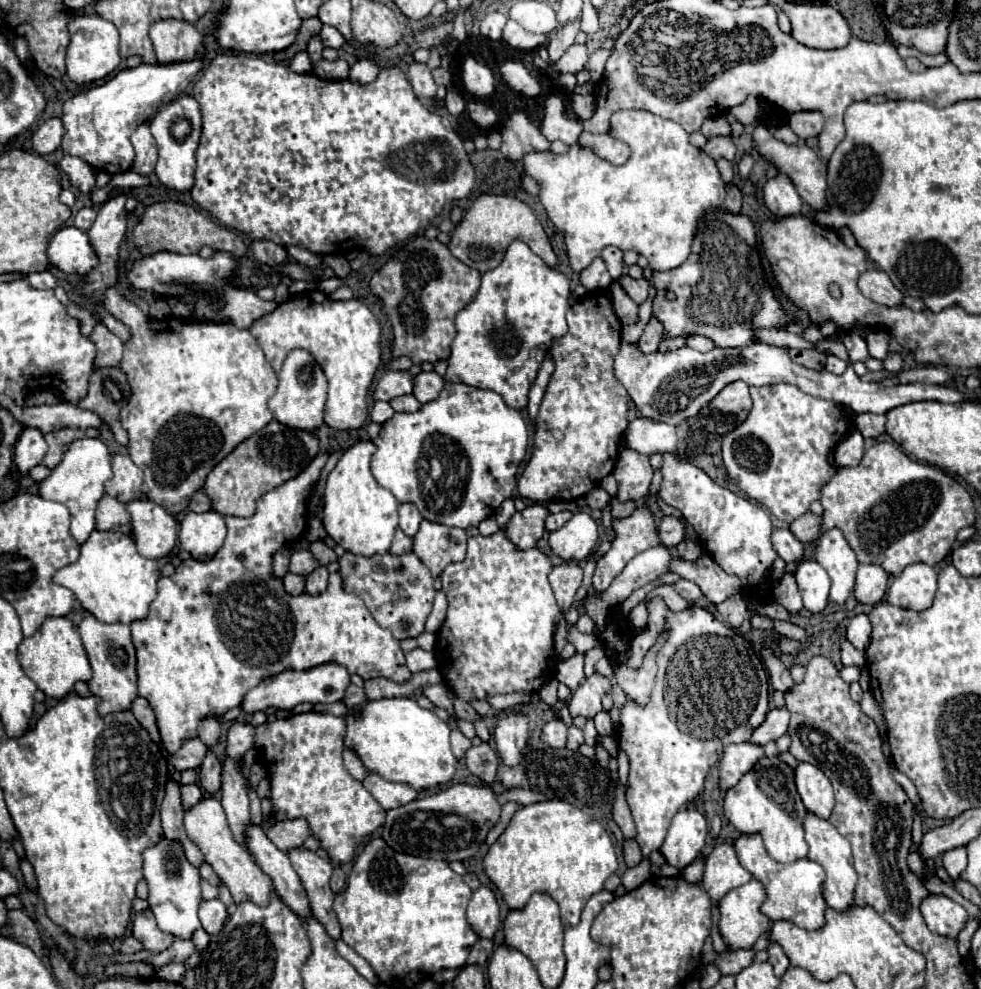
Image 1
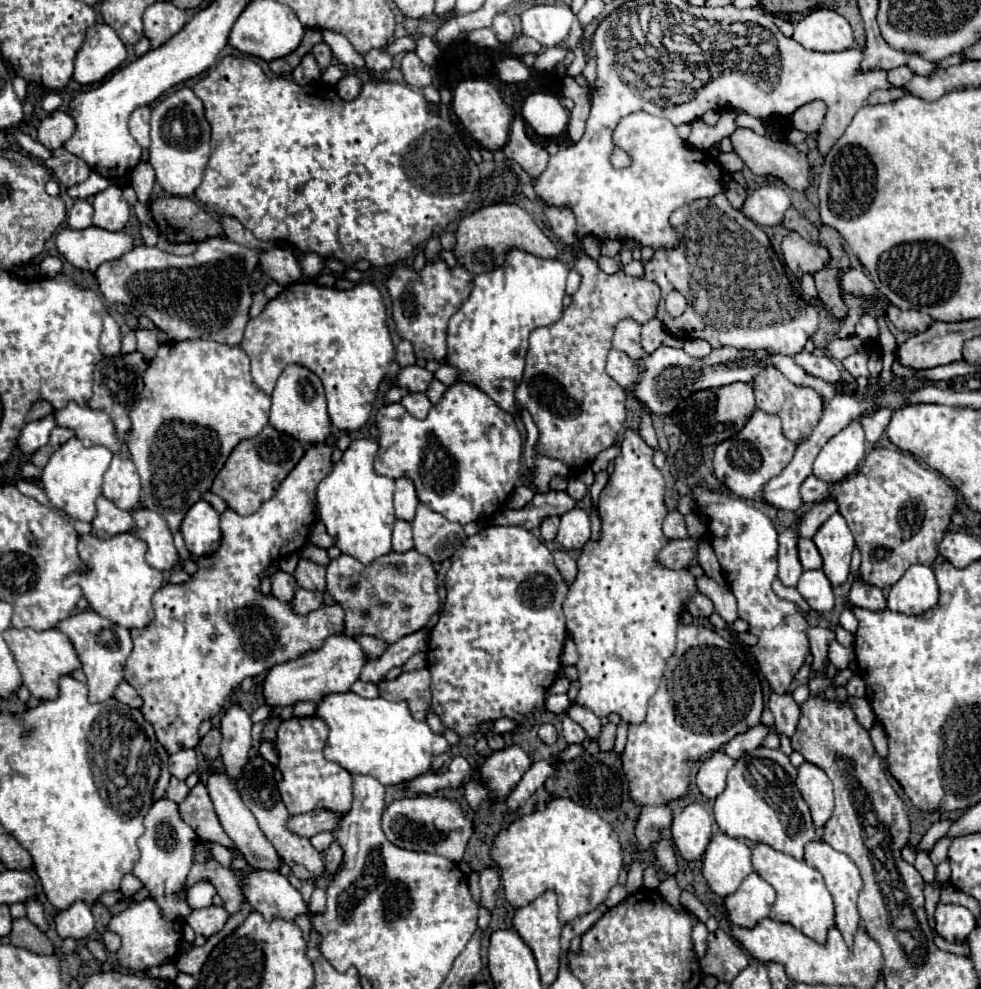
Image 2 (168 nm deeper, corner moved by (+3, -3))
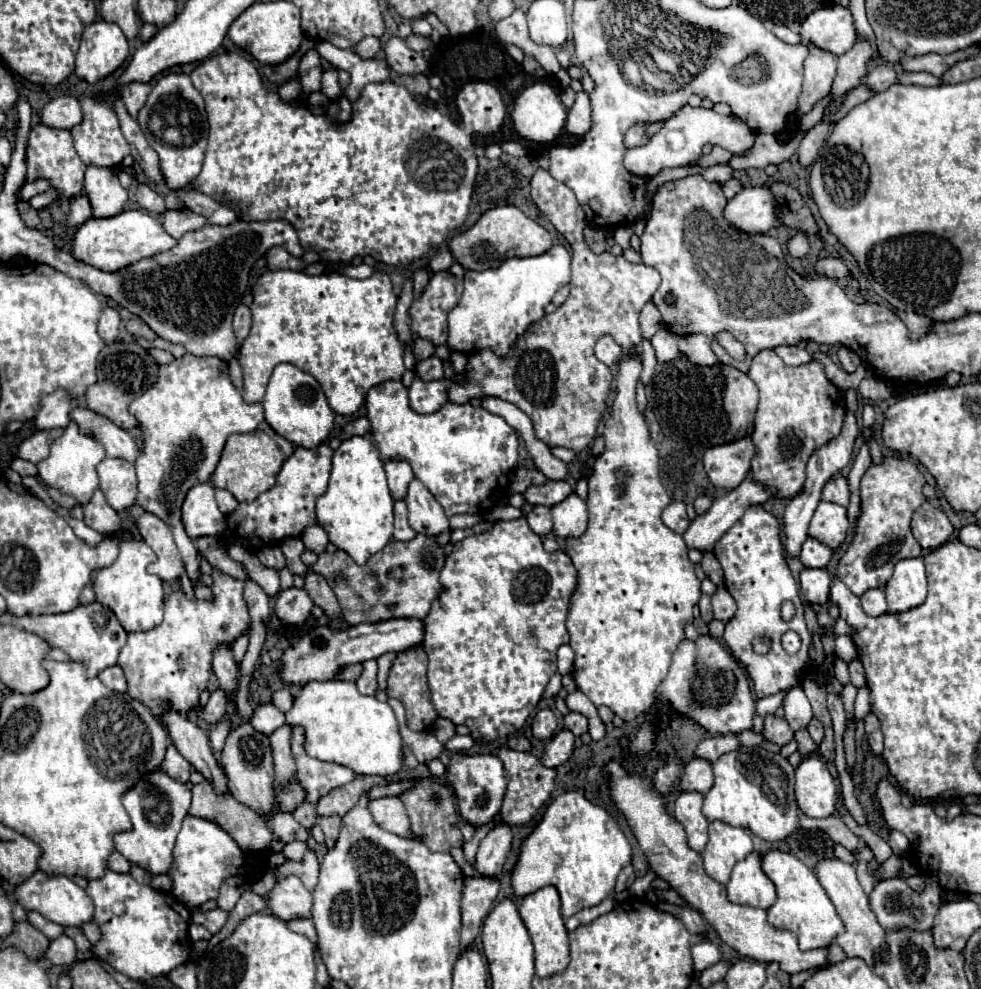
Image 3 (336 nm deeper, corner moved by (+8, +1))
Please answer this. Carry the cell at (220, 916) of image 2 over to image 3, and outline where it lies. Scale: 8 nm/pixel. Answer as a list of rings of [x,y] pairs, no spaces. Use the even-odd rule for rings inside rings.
[[[221,908],[207,910],[207,912],[197,912],[197,910],[195,910],[195,912],[191,912],[191,922],[205,926],[211,934],[219,932],[219,930],[223,928],[225,920],[227,920],[227,912],[225,912],[225,910],[221,910]]]

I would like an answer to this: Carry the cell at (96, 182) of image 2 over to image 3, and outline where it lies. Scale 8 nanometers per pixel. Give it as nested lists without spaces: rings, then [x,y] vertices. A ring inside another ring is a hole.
[[[50,188],[48,191],[31,198],[31,200],[28,201],[28,204],[32,208],[38,210],[40,208],[48,206],[49,204],[56,201],[58,198],[58,192],[55,189]]]

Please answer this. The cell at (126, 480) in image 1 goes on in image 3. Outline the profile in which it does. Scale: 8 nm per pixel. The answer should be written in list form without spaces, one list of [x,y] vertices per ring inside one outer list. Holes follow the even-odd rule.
[[[105,458],[97,466],[97,474],[99,474],[99,488],[105,492],[107,502],[117,512],[123,512],[135,504],[137,478],[133,464],[121,458]]]

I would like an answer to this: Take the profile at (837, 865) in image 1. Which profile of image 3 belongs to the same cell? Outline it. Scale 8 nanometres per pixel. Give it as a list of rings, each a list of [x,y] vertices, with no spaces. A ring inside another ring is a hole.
[[[825,858],[825,860],[817,862],[815,874],[817,874],[817,880],[821,882],[821,886],[825,888],[829,900],[833,902],[839,918],[845,924],[845,932],[839,934],[835,938],[835,942],[845,950],[845,954],[849,958],[857,956],[857,958],[863,958],[869,966],[873,966],[875,964],[875,954],[881,952],[881,948],[885,944],[885,930],[877,922],[875,914],[869,908],[869,900],[867,900],[861,884],[857,880],[855,868],[847,862],[843,862],[843,860],[839,860],[839,858]]]

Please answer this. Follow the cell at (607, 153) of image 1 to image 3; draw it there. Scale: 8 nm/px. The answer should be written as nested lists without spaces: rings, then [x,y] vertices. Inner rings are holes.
[[[685,106],[673,118],[665,120],[665,126],[661,128],[661,132],[653,134],[645,146],[627,150],[627,154],[623,158],[623,166],[631,174],[655,176],[657,172],[661,172],[665,168],[697,164],[697,160],[701,158],[701,148],[705,144],[721,146],[735,156],[745,156],[755,144],[755,132],[737,116],[719,116],[717,112],[701,108],[701,106],[699,108]]]

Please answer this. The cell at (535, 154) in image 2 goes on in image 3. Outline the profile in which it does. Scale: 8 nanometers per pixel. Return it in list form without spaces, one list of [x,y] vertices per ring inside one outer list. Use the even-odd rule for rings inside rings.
[[[535,170],[531,198],[571,246],[571,294],[553,314],[545,314],[539,322],[531,324],[513,344],[507,358],[497,358],[491,350],[473,354],[467,362],[465,384],[449,384],[449,400],[465,404],[471,398],[497,396],[525,412],[531,408],[531,420],[539,440],[549,446],[565,446],[581,452],[597,436],[597,428],[609,406],[613,382],[609,366],[593,354],[595,342],[609,334],[615,340],[641,344],[639,312],[653,298],[661,278],[655,268],[631,264],[623,256],[609,252],[593,254],[583,238],[587,220],[575,194],[551,178],[547,170]]]

